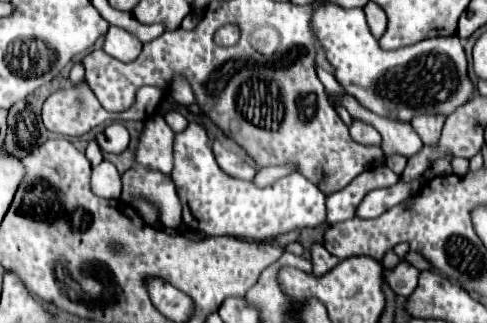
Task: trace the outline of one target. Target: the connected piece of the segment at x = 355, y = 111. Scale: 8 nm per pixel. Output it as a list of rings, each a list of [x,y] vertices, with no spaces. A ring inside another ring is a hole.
[[[341,95],[341,105],[349,111],[349,115],[357,121],[363,121],[367,125],[373,125],[381,137],[381,149],[385,153],[385,157],[391,155],[405,155],[405,157],[413,157],[413,153],[417,155],[423,147],[419,135],[411,129],[409,123],[399,123],[399,121],[389,121],[383,119],[379,115],[373,115],[371,111],[367,111],[365,107],[361,107],[351,95]]]

